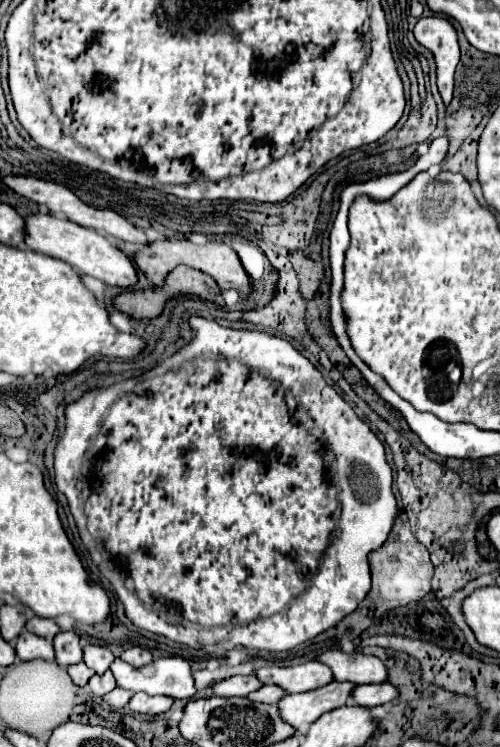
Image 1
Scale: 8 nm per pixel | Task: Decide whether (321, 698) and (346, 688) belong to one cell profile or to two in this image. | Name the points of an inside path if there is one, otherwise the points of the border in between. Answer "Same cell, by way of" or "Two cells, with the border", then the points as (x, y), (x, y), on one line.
Same cell, by way of (333, 696)

